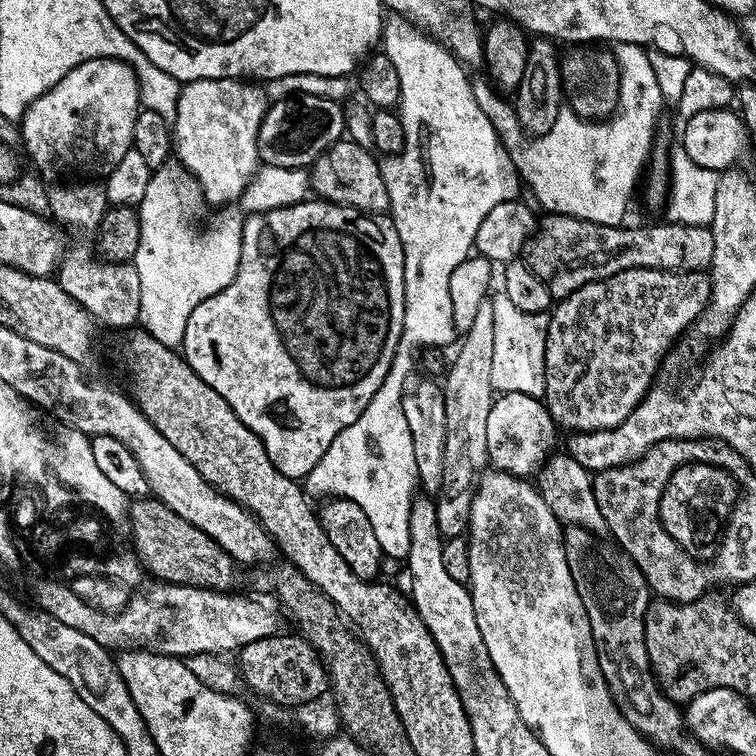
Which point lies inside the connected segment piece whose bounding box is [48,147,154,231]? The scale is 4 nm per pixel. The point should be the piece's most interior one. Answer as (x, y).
(84, 205)

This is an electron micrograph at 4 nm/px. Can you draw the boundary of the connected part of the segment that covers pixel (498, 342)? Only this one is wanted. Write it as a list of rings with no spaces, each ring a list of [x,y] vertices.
[[[497,296],[490,304],[494,314],[494,370],[490,370],[493,389],[500,394],[521,392],[543,397],[549,317],[542,312],[518,310],[508,296]]]

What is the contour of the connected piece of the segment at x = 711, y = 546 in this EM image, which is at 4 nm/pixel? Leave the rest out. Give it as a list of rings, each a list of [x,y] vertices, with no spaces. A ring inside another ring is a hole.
[[[684,464],[670,478],[660,499],[660,521],[664,523],[664,529],[683,544],[691,556],[712,558],[718,551],[737,501],[737,480],[726,469],[717,464]]]

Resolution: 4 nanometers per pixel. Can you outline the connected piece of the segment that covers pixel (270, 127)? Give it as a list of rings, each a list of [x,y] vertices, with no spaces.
[[[287,96],[269,103],[268,113],[258,130],[258,150],[267,166],[307,169],[344,135],[345,109],[337,101],[321,96]]]

